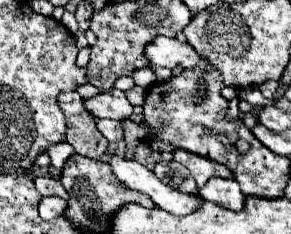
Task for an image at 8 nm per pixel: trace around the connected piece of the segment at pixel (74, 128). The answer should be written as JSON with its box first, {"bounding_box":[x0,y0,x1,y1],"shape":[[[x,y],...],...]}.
{"bounding_box":[58,92,110,158],"shape":[[[62,92],[58,96],[58,104],[66,114],[68,134],[66,140],[72,148],[88,158],[100,158],[110,148],[110,142],[98,132],[94,116],[84,108],[84,100],[78,92]]]}

